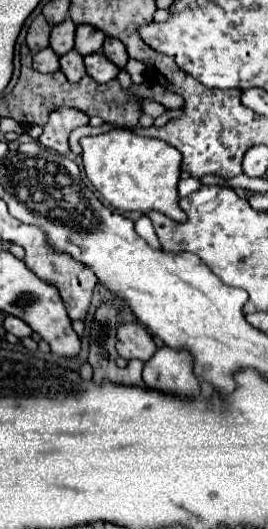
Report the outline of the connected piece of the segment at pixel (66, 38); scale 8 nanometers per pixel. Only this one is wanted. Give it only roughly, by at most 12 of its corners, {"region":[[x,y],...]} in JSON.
{"region":[[71,19],[51,29],[51,49],[65,55],[73,49],[75,23]]}

